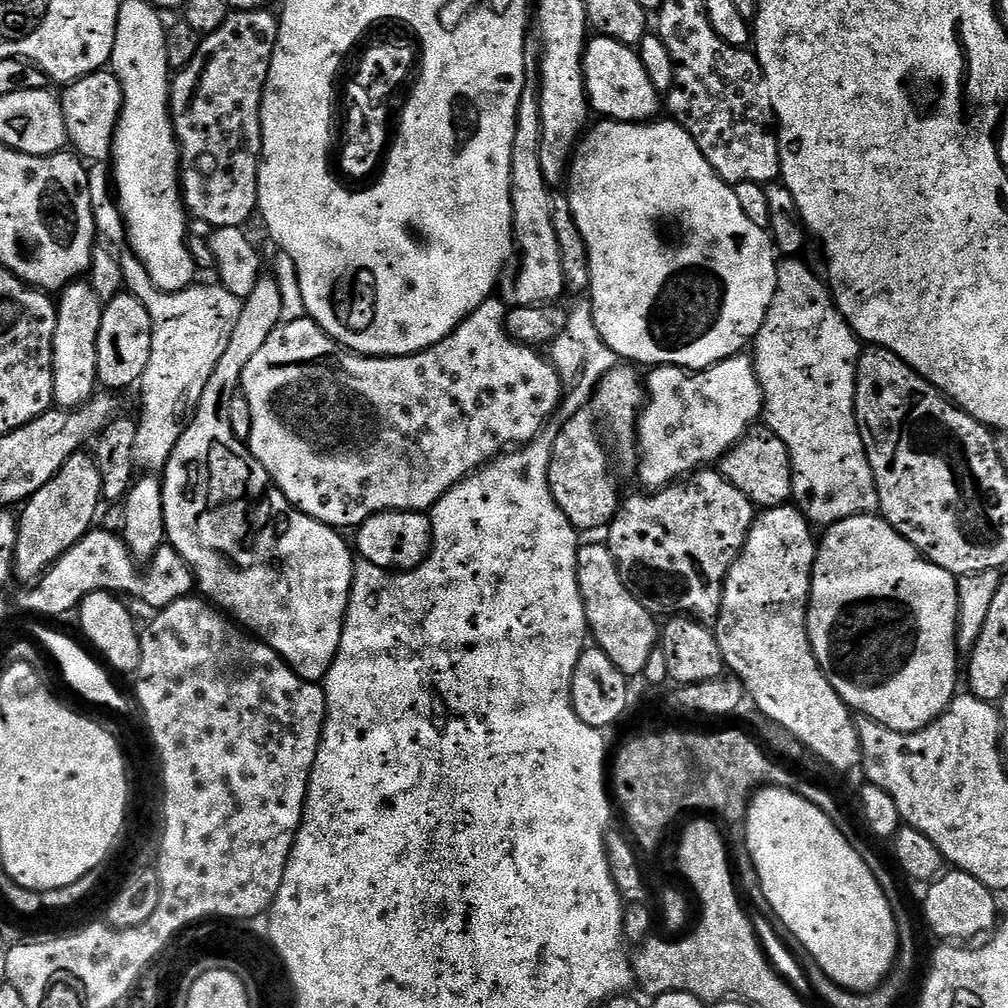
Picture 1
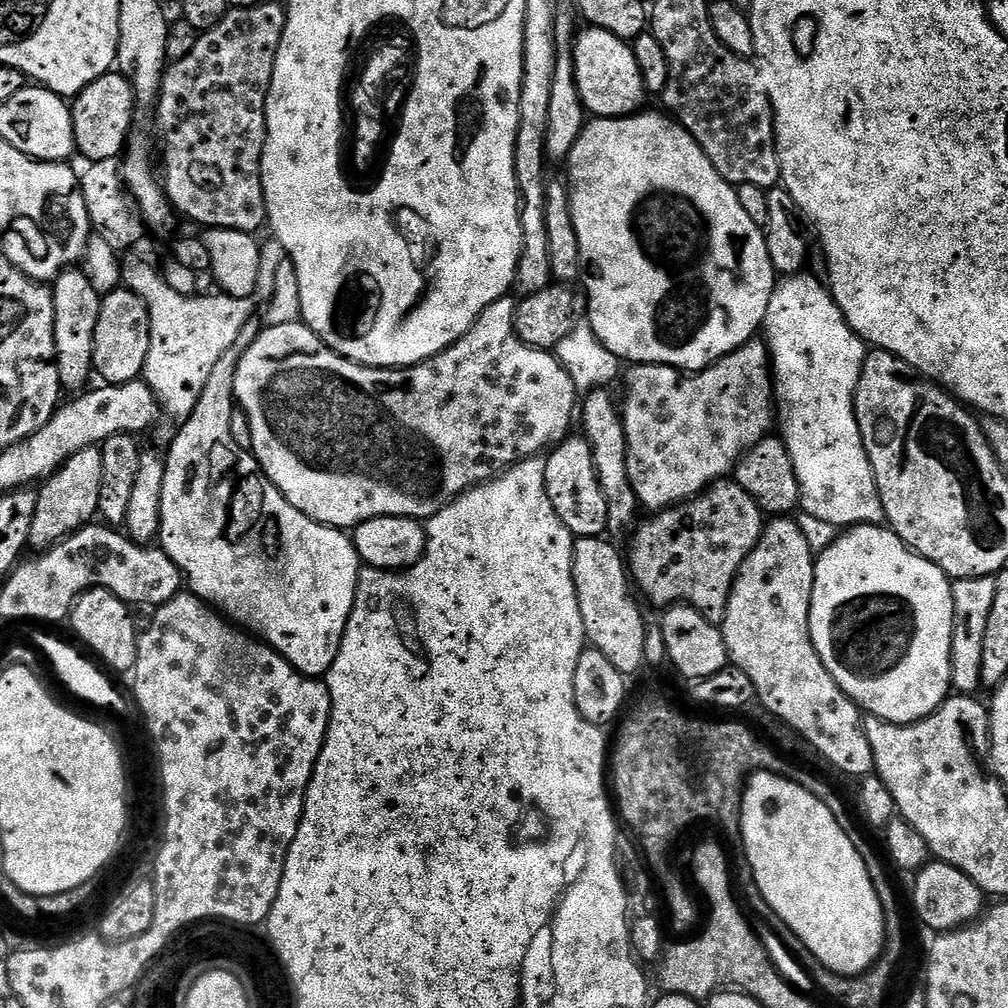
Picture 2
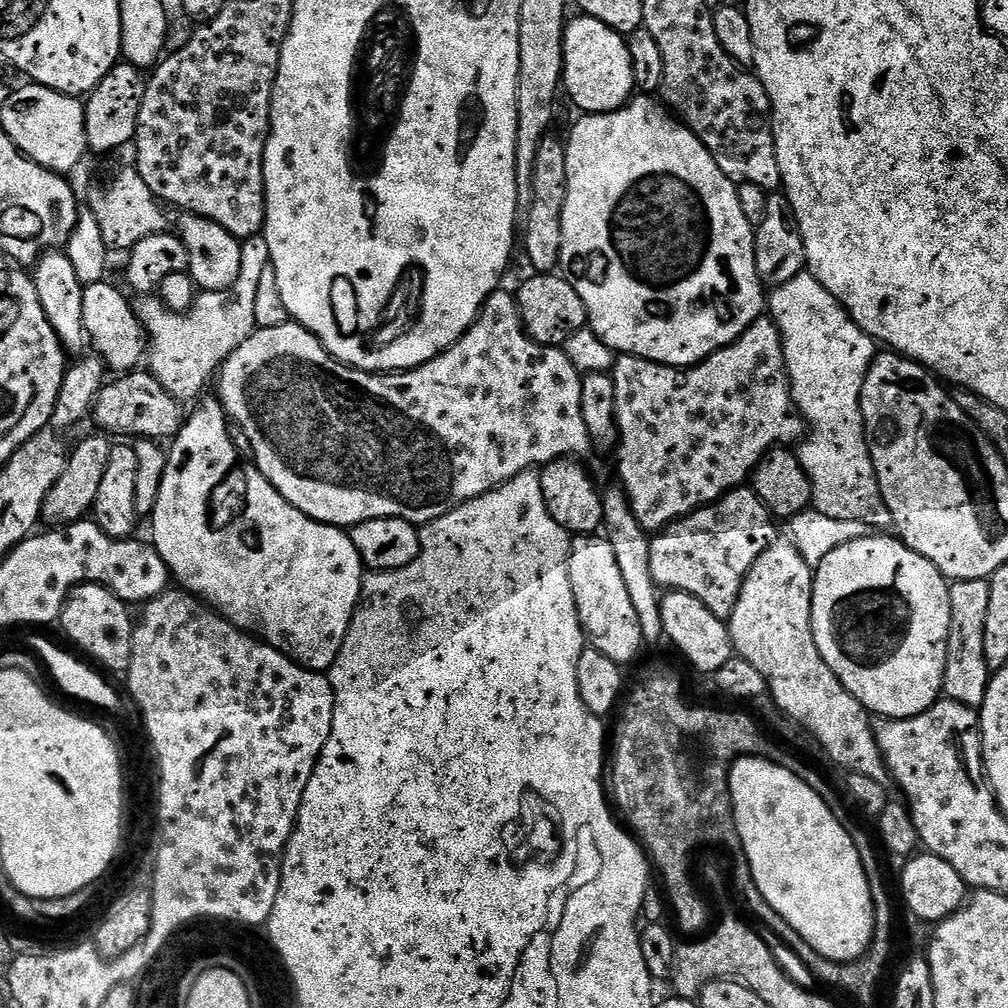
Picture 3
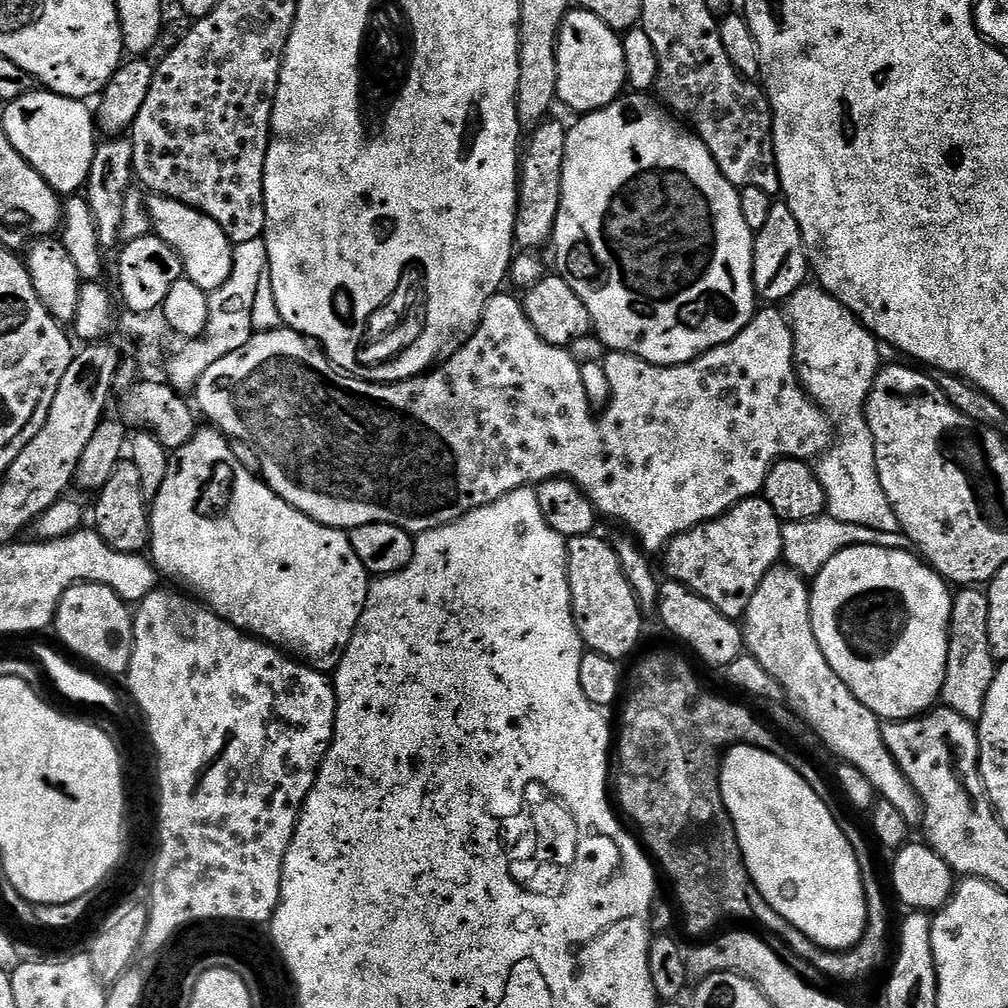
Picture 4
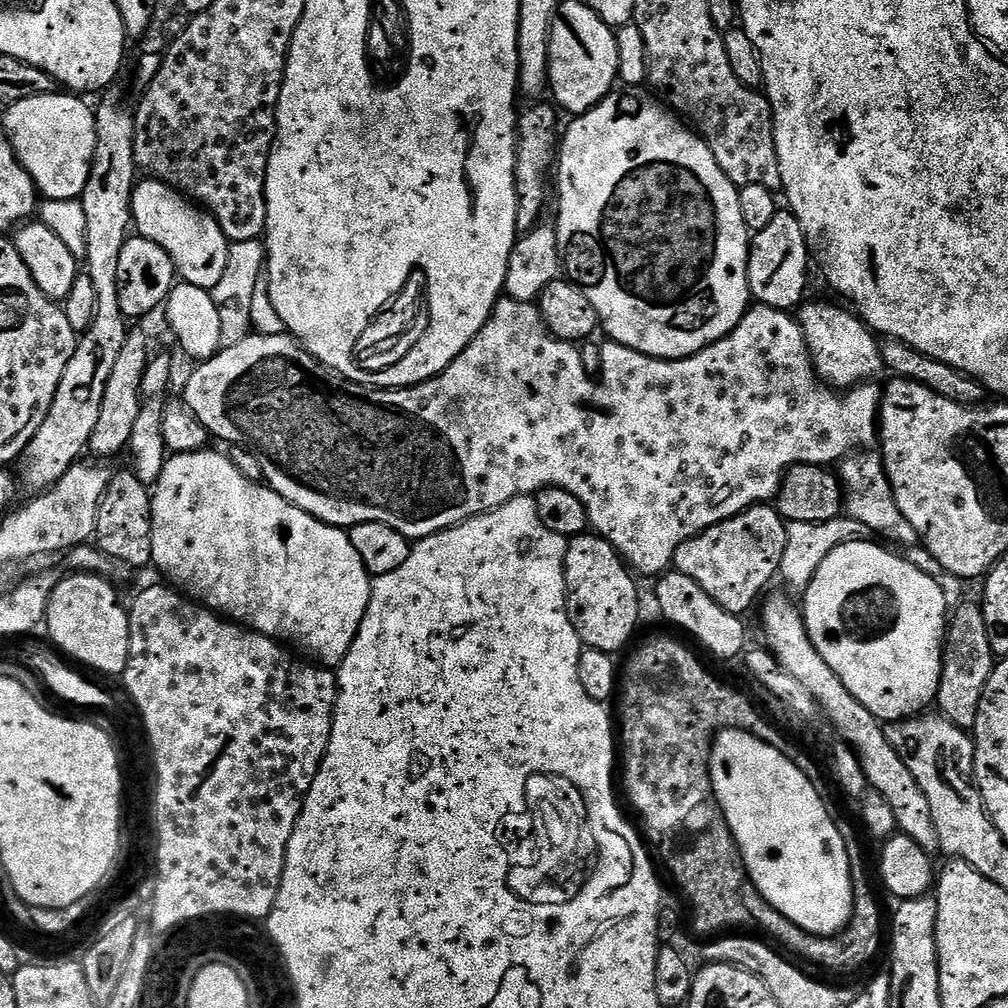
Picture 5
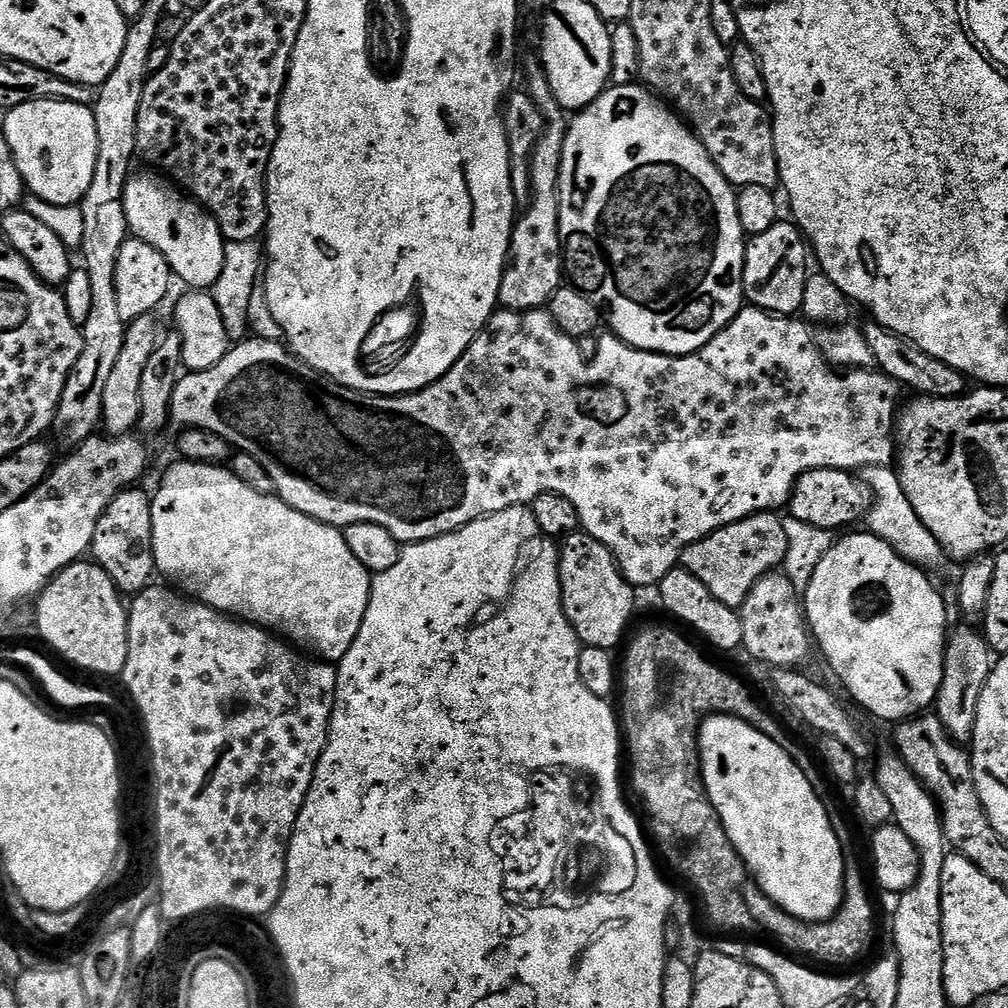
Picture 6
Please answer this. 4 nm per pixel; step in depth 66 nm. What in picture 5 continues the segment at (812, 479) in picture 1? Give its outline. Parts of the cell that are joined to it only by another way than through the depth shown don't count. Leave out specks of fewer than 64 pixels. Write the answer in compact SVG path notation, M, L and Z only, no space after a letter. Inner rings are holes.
M808 303L799 305L798 319L808 343L812 365L816 367L816 374L821 381L836 390L847 390L858 384L875 381L876 375L885 371L885 366L880 353L881 341L872 329L847 307ZM860 450L845 456L839 461L838 475L846 497L848 518L868 526L881 541L891 542L896 546L917 543L918 537L914 526L910 526L902 510L898 510L894 502L894 490L890 486L890 478L884 469L884 461L875 451Z

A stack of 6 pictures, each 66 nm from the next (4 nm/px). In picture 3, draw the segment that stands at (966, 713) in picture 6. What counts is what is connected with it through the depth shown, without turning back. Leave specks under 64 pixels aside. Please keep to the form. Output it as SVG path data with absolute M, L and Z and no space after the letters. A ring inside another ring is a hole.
M958 580L949 587L950 630L944 671L943 695L947 699L979 710L986 698L990 669L986 662L986 609L990 606L987 580Z

